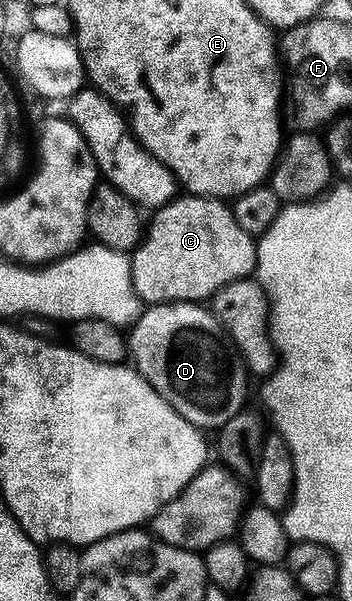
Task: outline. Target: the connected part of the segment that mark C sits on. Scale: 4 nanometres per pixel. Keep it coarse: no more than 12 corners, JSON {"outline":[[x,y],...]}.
{"outline":[[227,201],[159,207],[131,251],[141,303],[194,302],[256,269]]}

